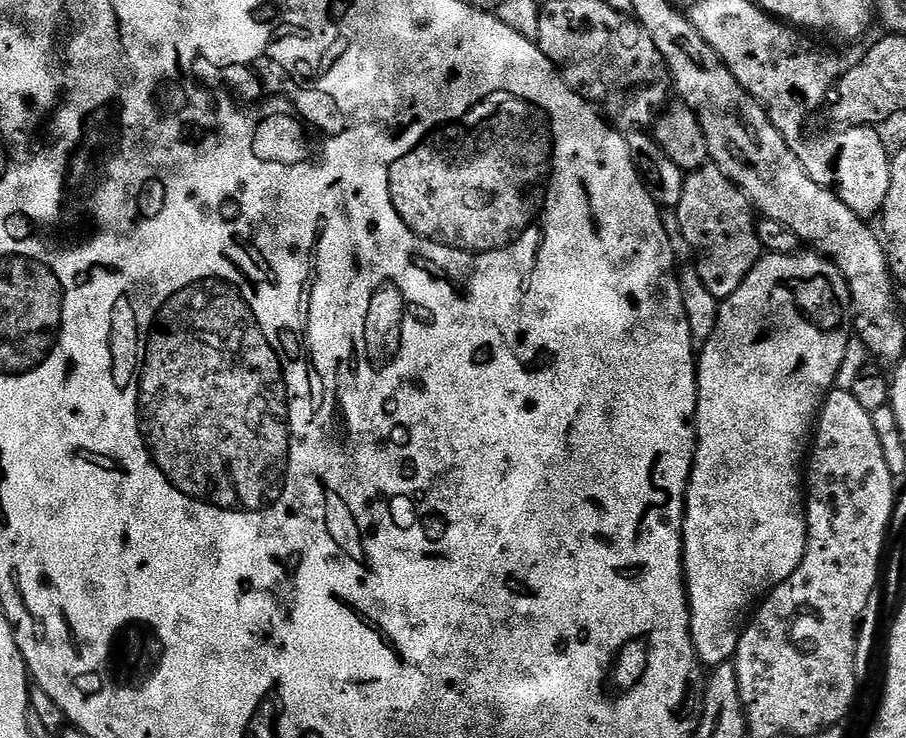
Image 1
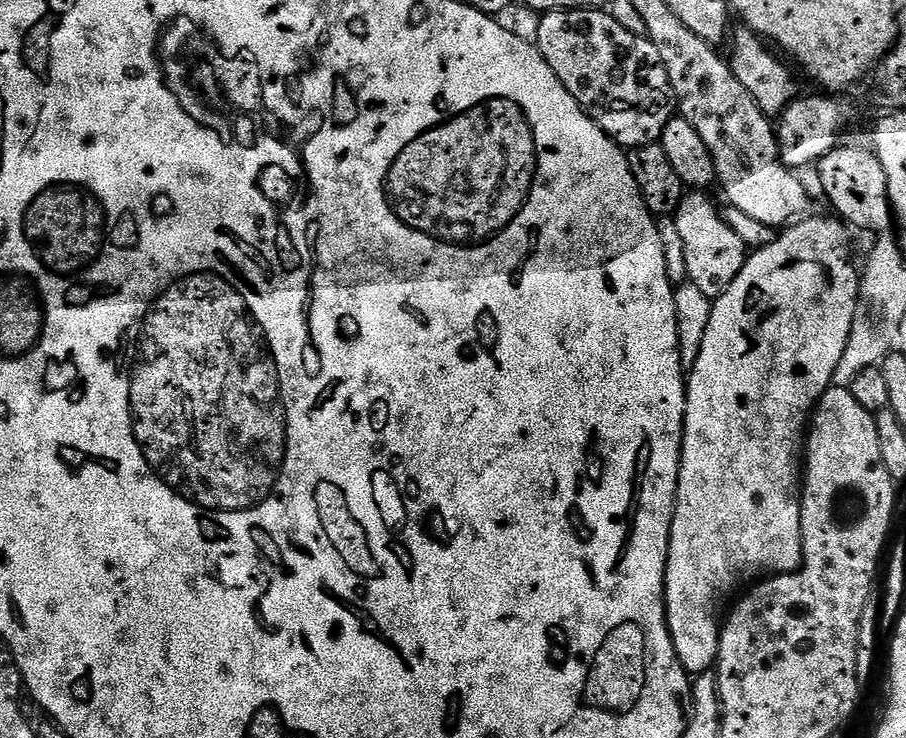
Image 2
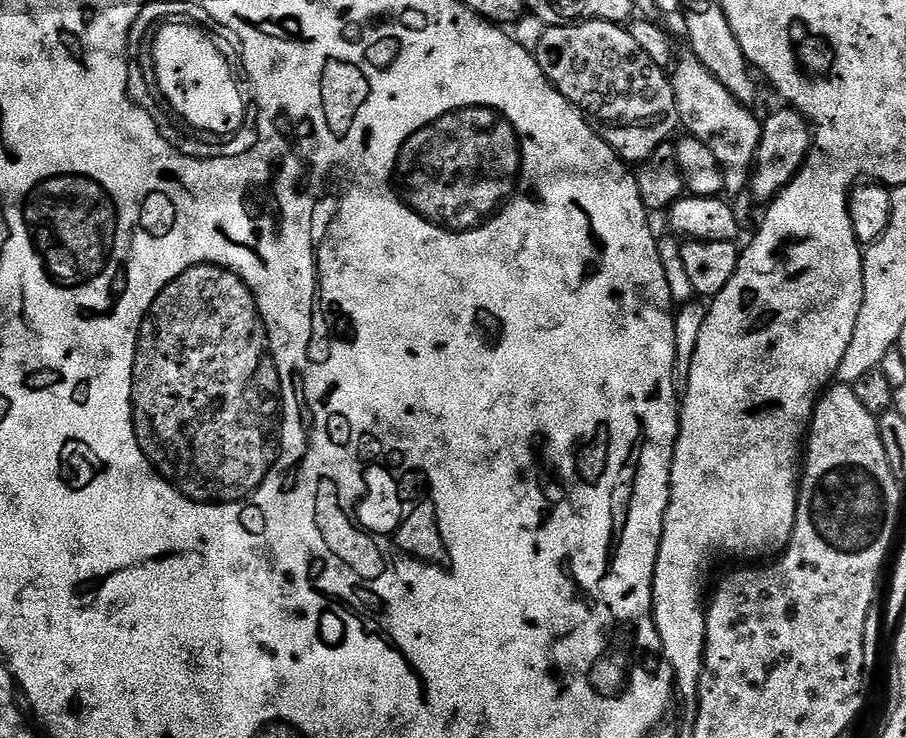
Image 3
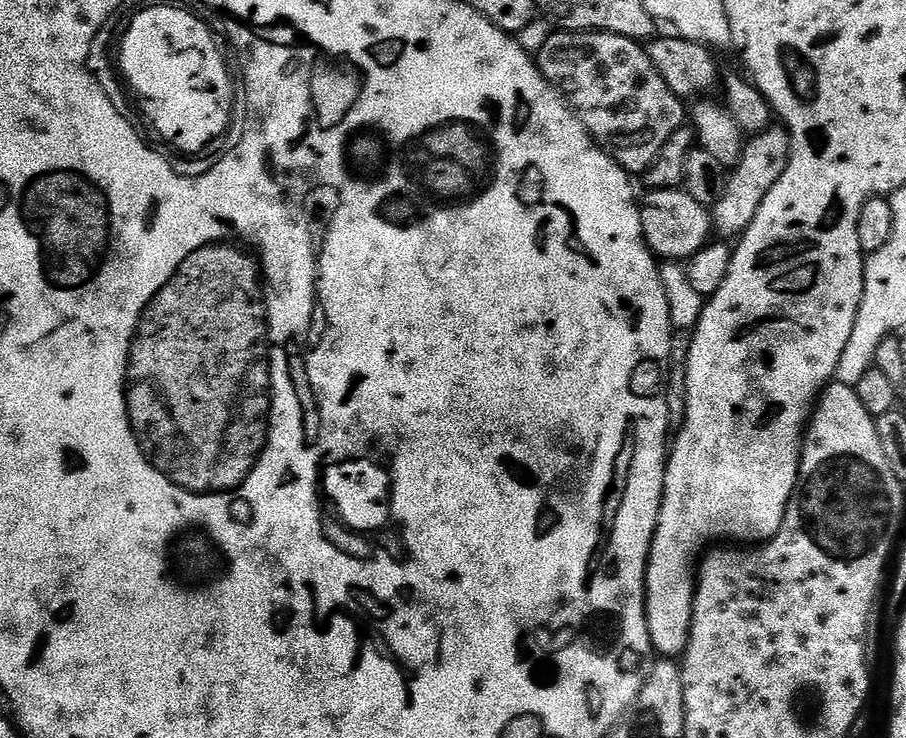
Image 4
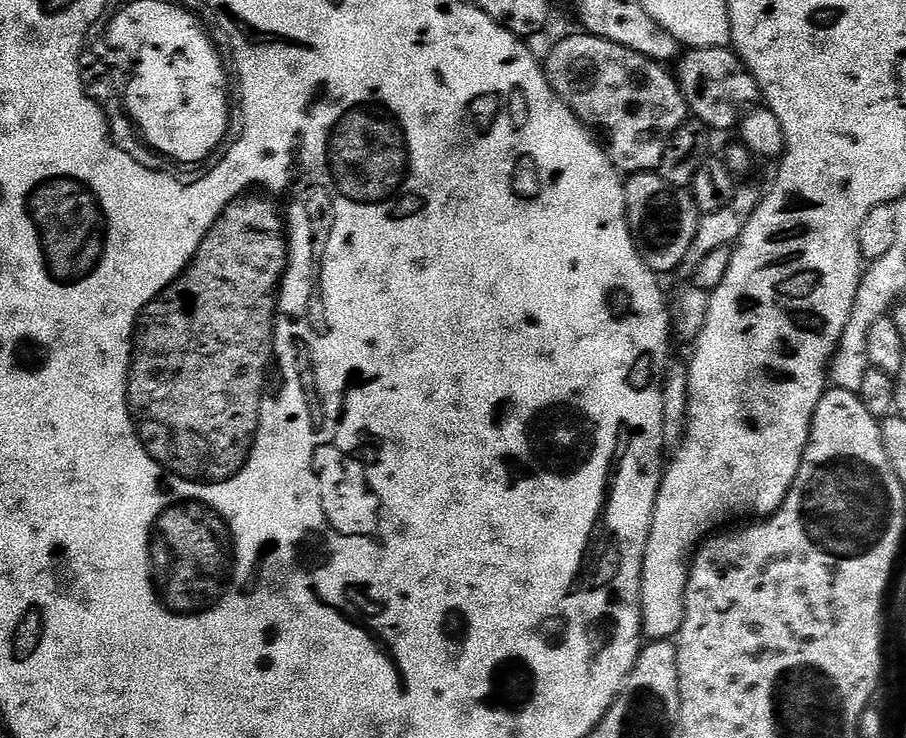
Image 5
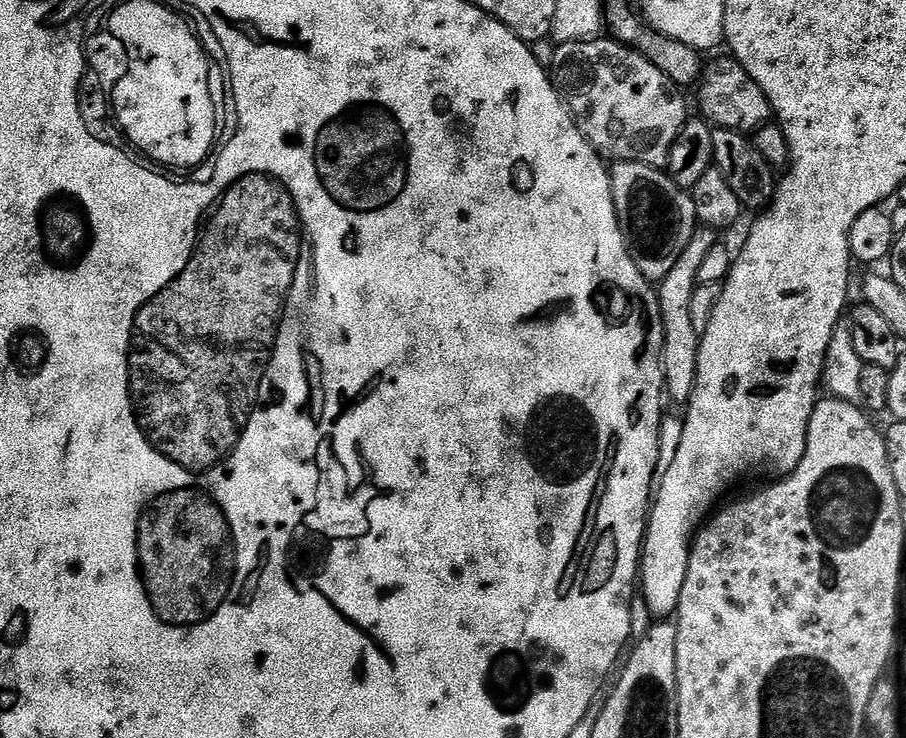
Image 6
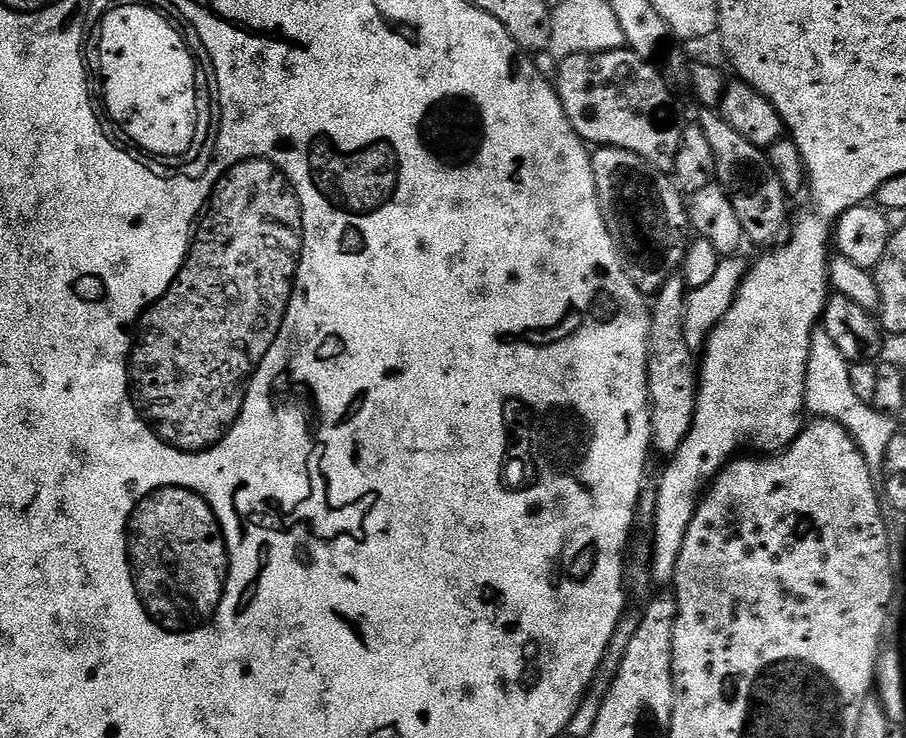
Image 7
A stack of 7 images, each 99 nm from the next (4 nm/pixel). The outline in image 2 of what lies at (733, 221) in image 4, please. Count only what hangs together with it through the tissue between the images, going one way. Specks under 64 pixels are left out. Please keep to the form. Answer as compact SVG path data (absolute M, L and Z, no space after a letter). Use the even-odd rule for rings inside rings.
M844 94L801 95L791 100L778 116L776 143L780 146L780 161L789 170L801 170L819 165L826 154L841 143L840 135L848 128L856 108ZM804 96L804 97L803 97ZM780 120L780 124L779 124Z

